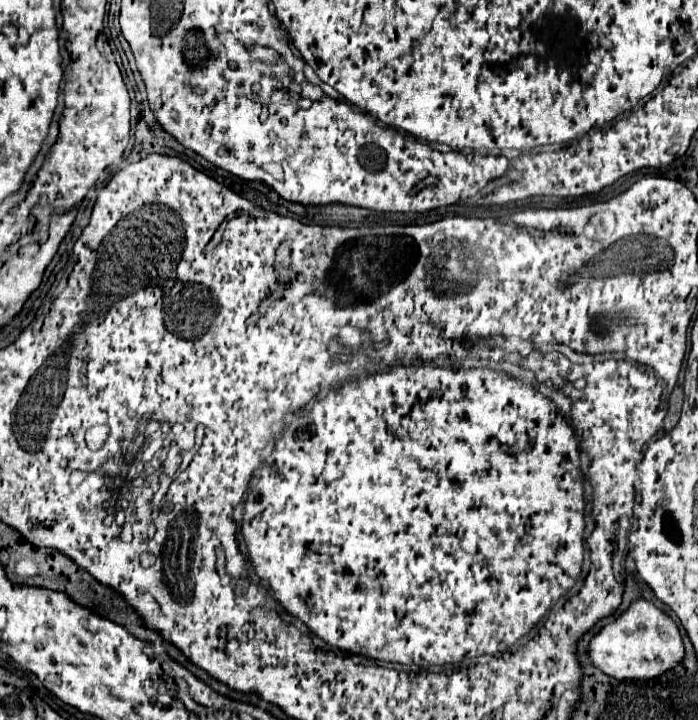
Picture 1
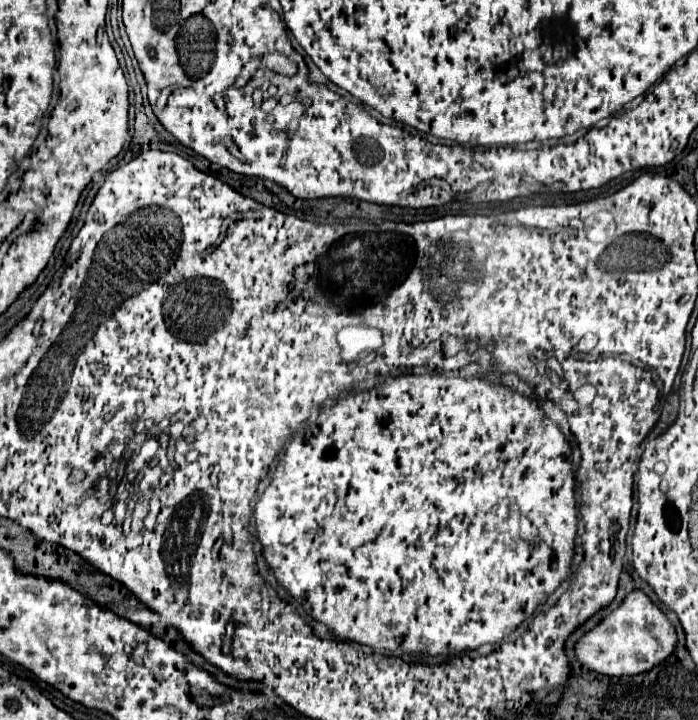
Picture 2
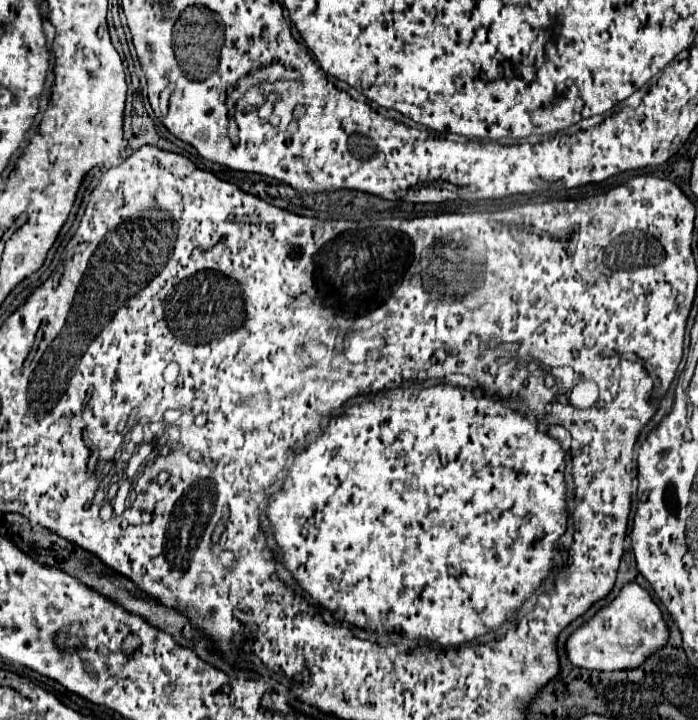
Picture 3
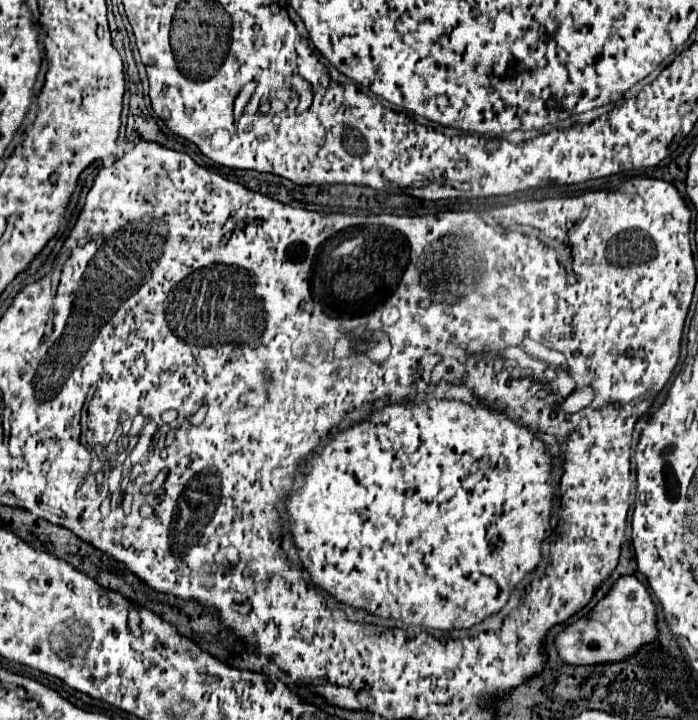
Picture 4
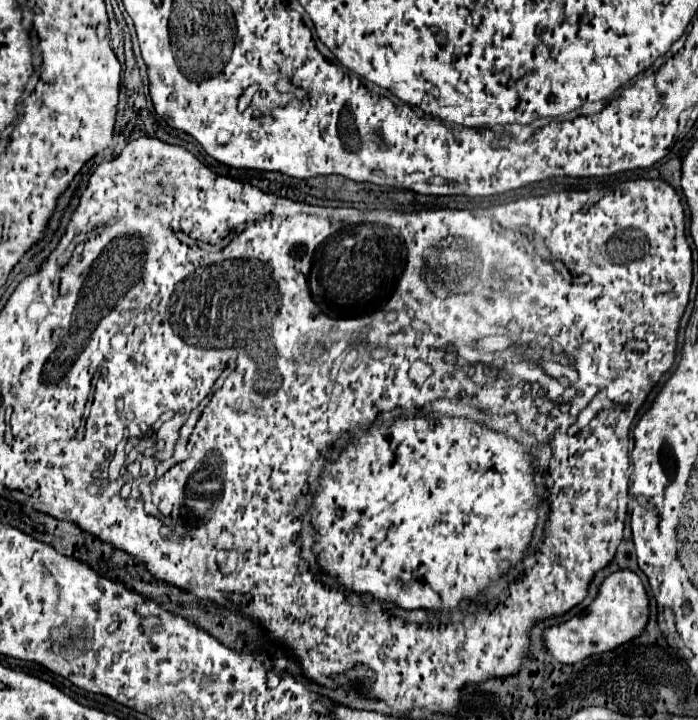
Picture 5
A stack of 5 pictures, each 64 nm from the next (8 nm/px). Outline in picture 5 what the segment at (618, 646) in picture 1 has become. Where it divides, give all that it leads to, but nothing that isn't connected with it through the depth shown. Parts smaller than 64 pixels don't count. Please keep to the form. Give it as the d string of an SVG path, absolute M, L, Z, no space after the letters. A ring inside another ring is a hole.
M624 568L616 570L600 584L596 598L586 608L586 614L572 616L566 622L552 624L544 630L542 640L552 658L562 664L574 664L586 656L612 650L636 636L642 634L648 620L648 596L640 578Z

